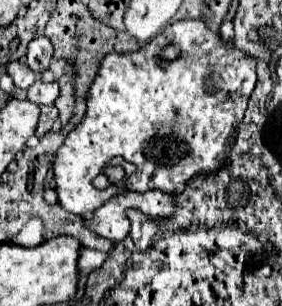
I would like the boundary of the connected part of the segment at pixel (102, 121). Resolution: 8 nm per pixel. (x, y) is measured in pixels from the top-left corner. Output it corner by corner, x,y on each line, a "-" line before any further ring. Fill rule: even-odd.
203,19
175,21
139,51
107,55
91,85
85,119
67,135
55,155
55,189
61,207
75,215
83,215
95,211
113,195
119,195
121,189
117,185
109,185
103,191
93,187
93,179
99,175
101,167
115,155
137,165
135,173
127,179
127,187
133,191
161,189
163,193
173,193
195,173
219,169
233,147
237,125
243,119
255,83
257,59
245,55
245,51
237,49
233,43
223,43
221,35
209,29
-
171,45
177,47
177,55
167,59
165,49
-
227,85
243,85
243,89
237,91
237,87
233,89

